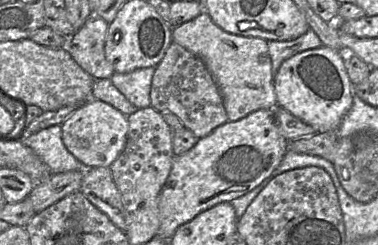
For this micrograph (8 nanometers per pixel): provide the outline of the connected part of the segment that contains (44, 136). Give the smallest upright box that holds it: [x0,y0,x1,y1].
[21,125,85,173]

